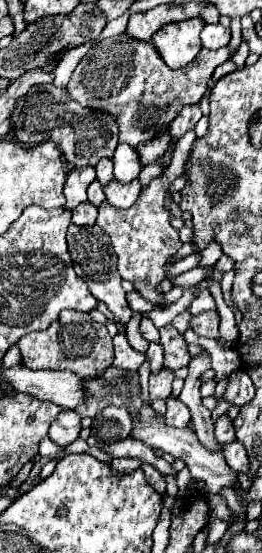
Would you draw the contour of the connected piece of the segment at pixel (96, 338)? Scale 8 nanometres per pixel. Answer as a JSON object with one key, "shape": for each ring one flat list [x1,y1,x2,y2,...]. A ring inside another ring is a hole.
{"shape":[[61,311,61,317,53,321,45,331,35,331,25,335,17,347,23,355,23,365,29,369,55,369,55,371,71,371,77,377,93,377,99,375,105,367,113,363,113,343,105,325,93,321,89,313,81,311]]}

